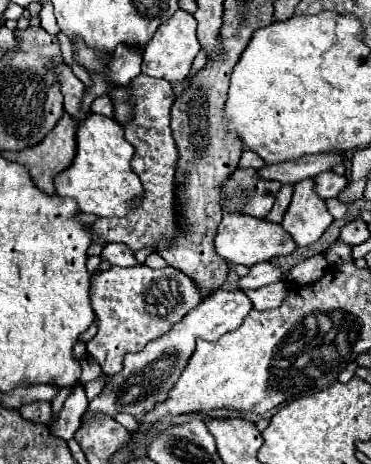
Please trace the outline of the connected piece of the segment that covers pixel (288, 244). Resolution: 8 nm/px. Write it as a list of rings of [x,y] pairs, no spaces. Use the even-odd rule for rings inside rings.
[[[224,213],[222,223],[216,233],[216,253],[226,259],[228,263],[240,263],[240,265],[256,265],[262,261],[270,261],[278,255],[290,255],[296,245],[292,243],[292,237],[276,223],[268,223],[264,219],[256,219],[250,215],[232,215]]]

